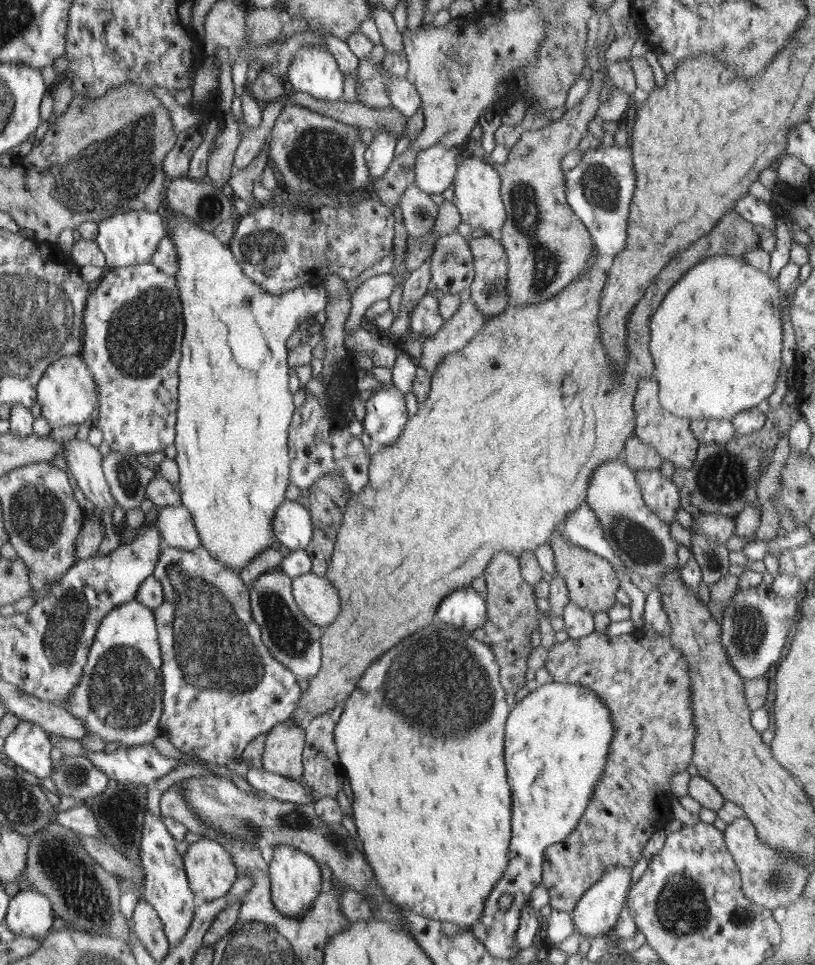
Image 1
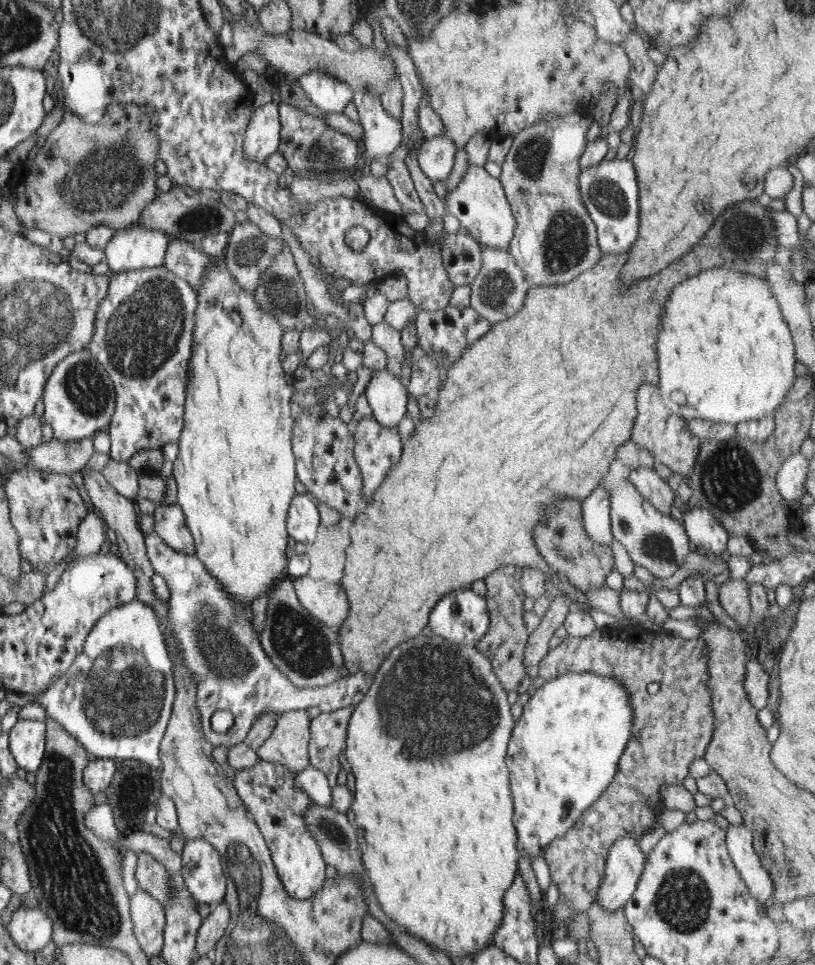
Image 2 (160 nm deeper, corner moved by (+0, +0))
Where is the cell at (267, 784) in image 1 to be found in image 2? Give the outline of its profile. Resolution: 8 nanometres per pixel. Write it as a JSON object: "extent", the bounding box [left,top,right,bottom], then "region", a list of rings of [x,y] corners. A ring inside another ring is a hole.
{"extent":[294,766,332,807],"region":[[[308,766],[297,773],[294,784],[306,794],[306,798],[312,799],[314,804],[323,807],[331,806],[332,789],[328,786],[328,777],[325,772]]]}

